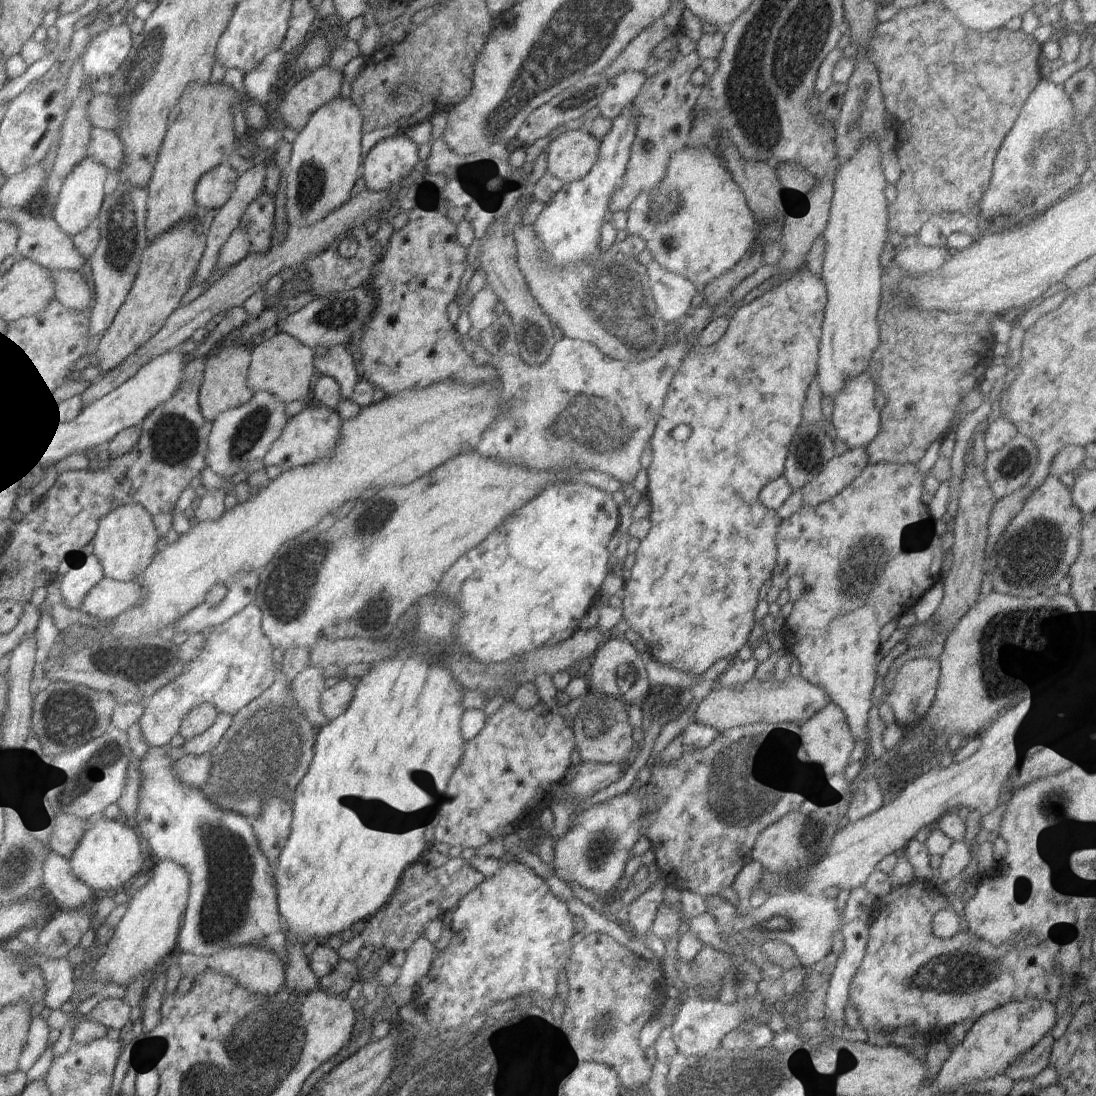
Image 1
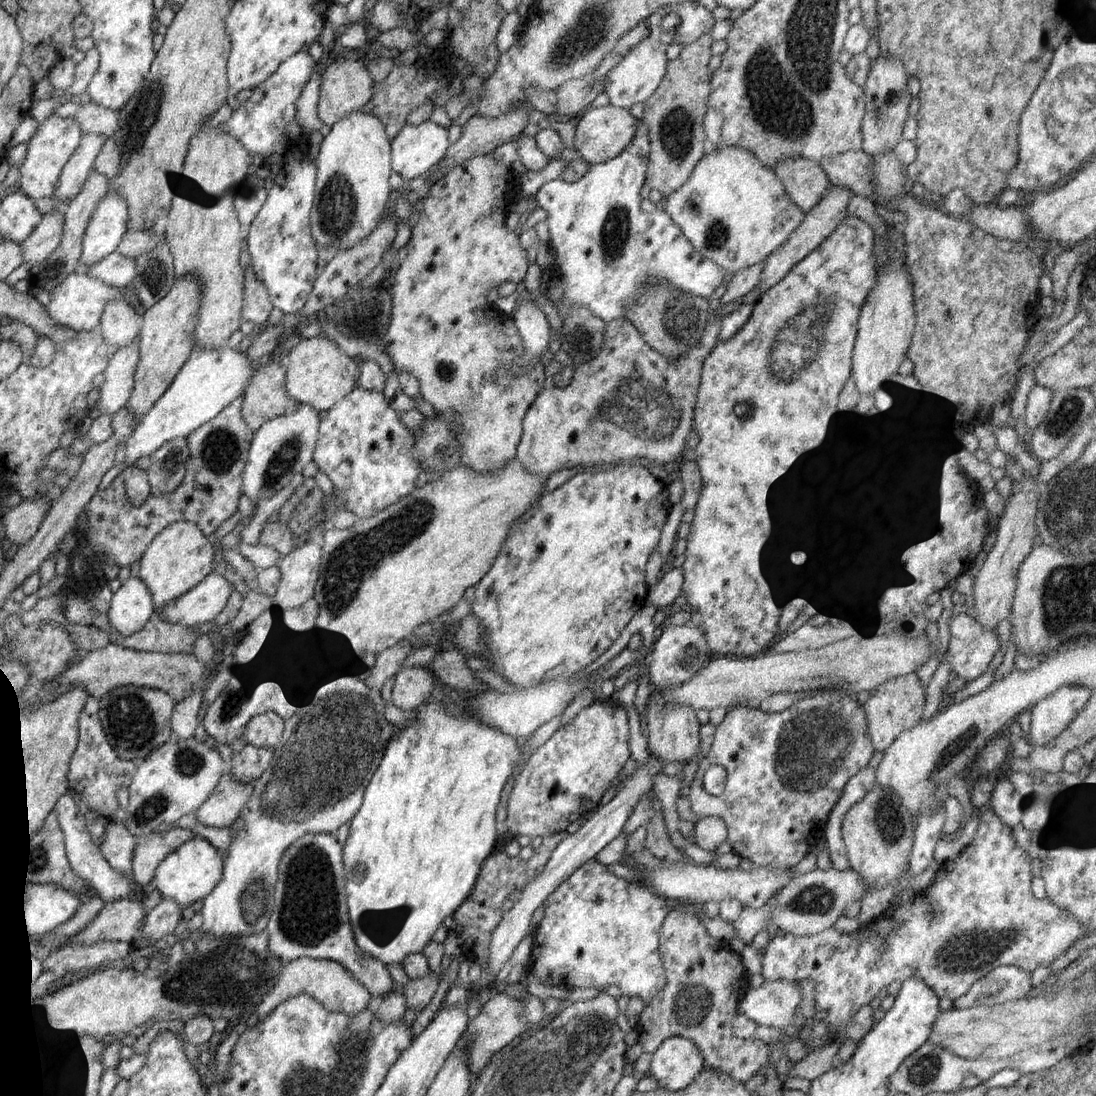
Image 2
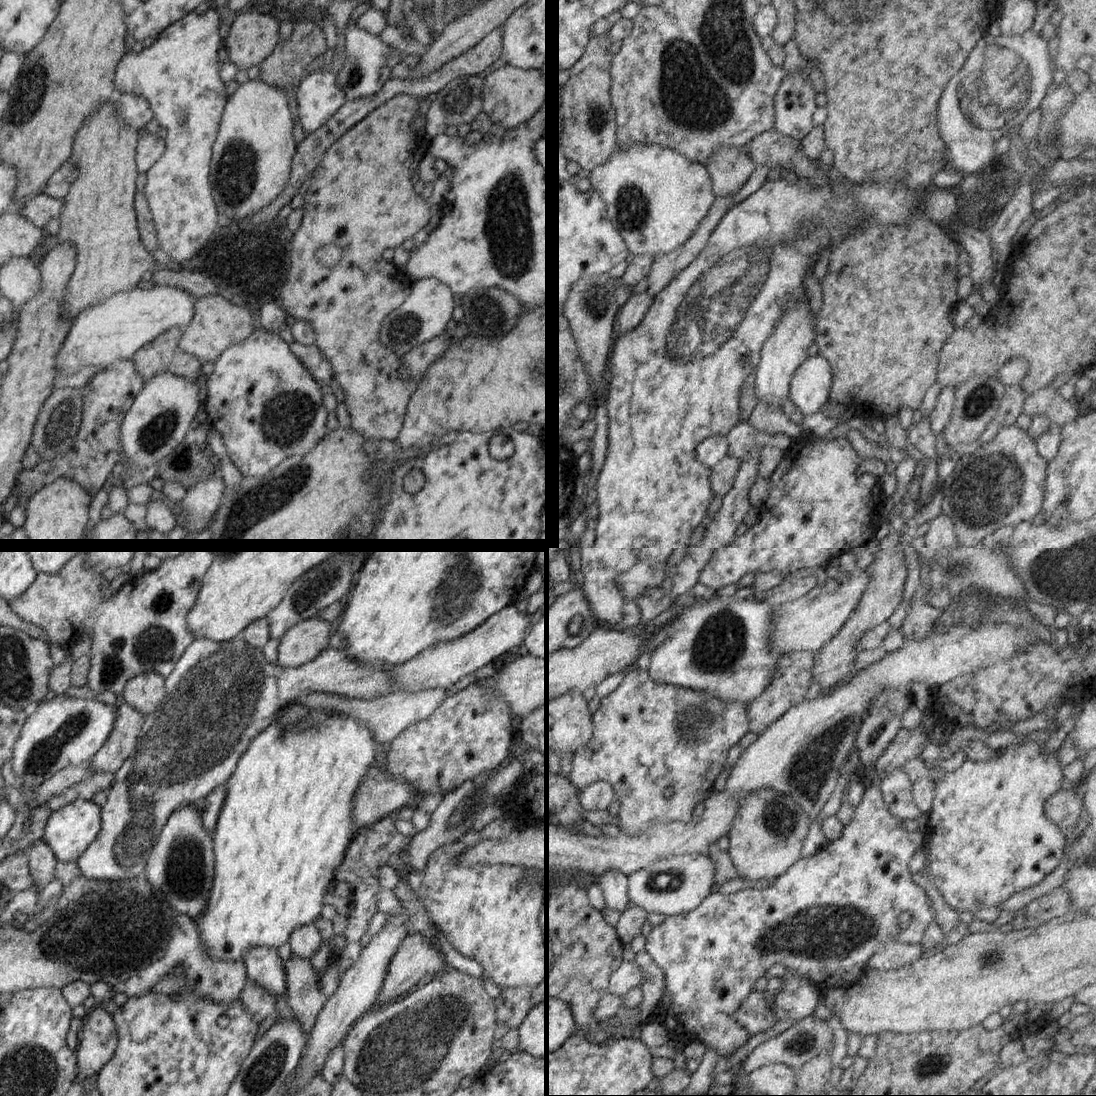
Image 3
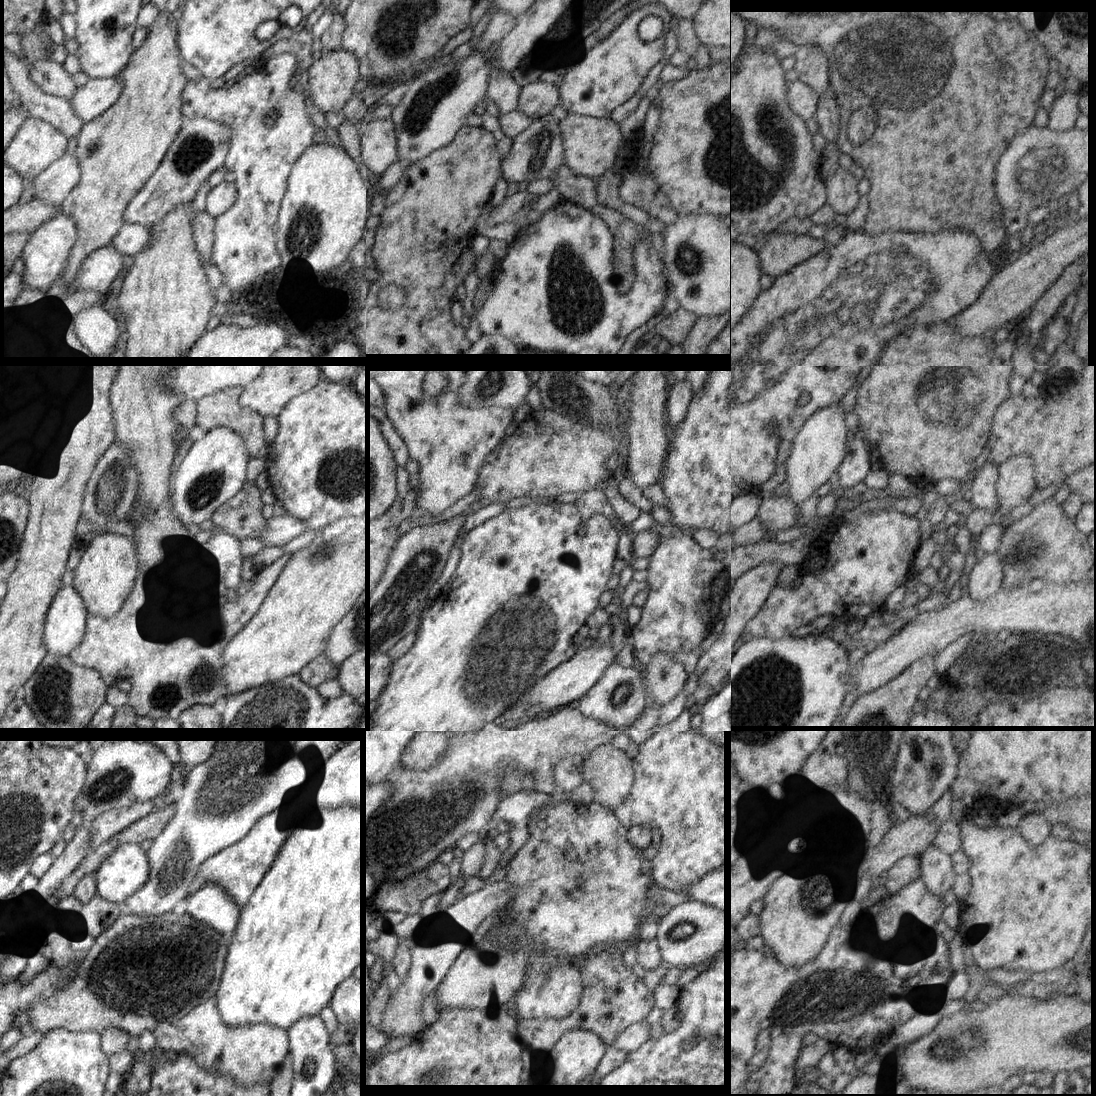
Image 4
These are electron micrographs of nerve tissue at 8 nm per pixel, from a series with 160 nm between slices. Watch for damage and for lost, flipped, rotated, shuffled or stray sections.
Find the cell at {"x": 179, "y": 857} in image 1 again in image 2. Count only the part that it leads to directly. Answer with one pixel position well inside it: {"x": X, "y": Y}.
{"x": 310, "y": 916}

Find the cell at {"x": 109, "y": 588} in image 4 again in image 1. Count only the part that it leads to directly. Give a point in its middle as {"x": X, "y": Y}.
{"x": 125, "y": 541}

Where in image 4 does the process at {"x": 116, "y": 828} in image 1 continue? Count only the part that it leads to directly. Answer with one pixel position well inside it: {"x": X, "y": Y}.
{"x": 125, "y": 871}

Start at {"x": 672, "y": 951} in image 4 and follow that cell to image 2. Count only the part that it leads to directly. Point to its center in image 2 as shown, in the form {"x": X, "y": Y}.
{"x": 812, "y": 903}

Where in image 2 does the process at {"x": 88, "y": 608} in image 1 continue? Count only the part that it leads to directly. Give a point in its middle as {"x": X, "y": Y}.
{"x": 203, "y": 603}

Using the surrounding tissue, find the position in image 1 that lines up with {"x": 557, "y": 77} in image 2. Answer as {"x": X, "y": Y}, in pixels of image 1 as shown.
{"x": 534, "y": 92}

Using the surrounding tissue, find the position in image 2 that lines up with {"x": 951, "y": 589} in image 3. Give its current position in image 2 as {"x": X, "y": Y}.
{"x": 1060, "y": 609}

